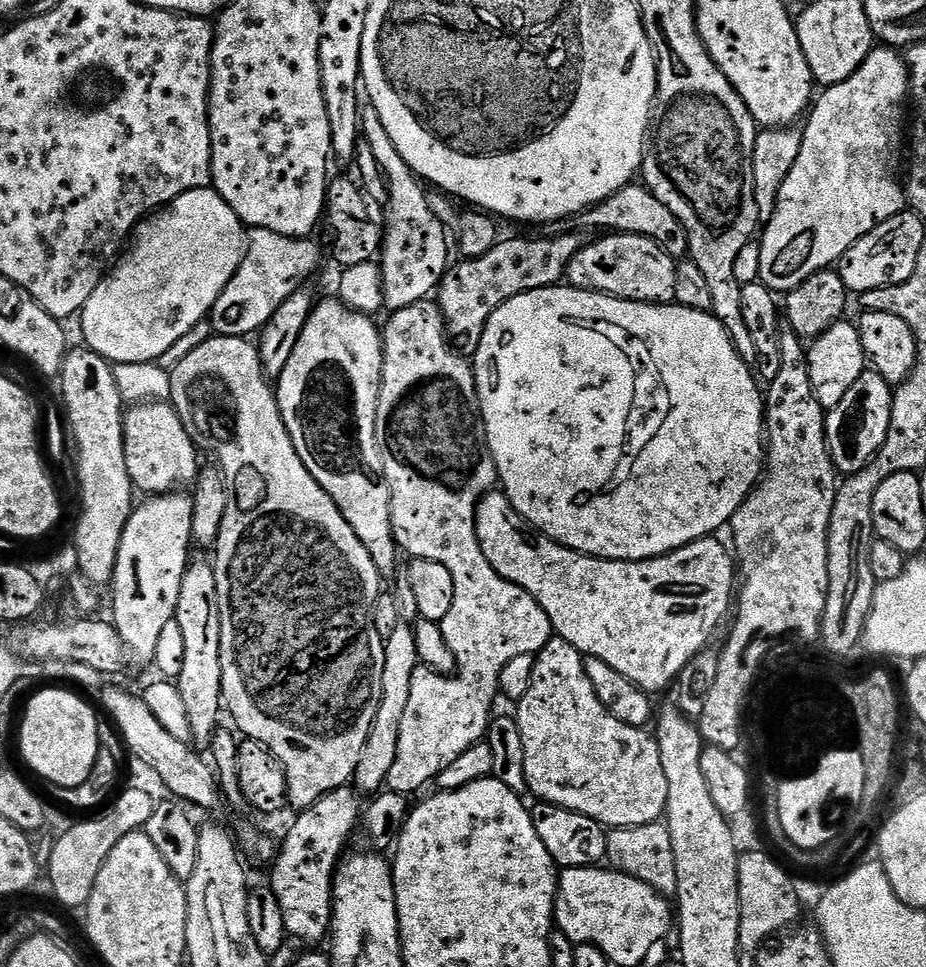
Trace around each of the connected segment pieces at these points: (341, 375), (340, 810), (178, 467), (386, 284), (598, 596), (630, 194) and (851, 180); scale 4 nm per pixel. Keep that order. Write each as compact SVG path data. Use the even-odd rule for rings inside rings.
M332 298L321 303L319 301L308 316L289 361L283 367L282 374L276 378L276 401L283 424L303 465L330 495L359 540L367 546L367 552L381 577L390 578L398 570L398 545L392 536L389 486L383 481L381 452L377 446L378 394L381 393L384 361L383 337L369 315L347 307L338 298Z
M345 786L334 790L330 794L326 794L322 798L318 798L318 802L314 802L308 808L301 808L295 813L296 821L288 828L288 837L284 841L279 841L278 851L275 853L274 859L271 861L270 867L272 867L272 880L270 880L270 887L274 890L274 898L278 898L278 906L282 906L282 919L286 921L286 930L288 931L289 937L293 941L301 940L304 946L320 946L320 944L329 939L332 931L332 882L336 874L338 865L341 863L342 857L345 855L344 847L348 844L348 839L352 836L352 831L357 831L358 825L362 820L362 800L358 795L357 789L352 786Z
M145 402L129 407L124 414L124 453L126 454L126 470L130 470L130 478L137 489L144 494L167 494L183 489L183 484L191 485L195 481L201 467L196 461L197 445L188 437L186 426L180 420L175 408L168 402Z
M371 106L365 107L362 112L362 138L370 144L389 190L382 227L382 247L378 253L383 307L395 310L414 306L420 300L429 299L439 289L450 267L450 236L444 233L444 224L436 217L424 193L425 185L402 158L402 154L398 154L394 142L390 142L390 134L386 134L386 126L382 126L382 118L378 118L378 110Z
M493 490L486 493L476 505L476 533L478 542L482 546L482 554L486 554L486 562L494 566L494 570L502 578L506 578L511 584L516 584L522 590L526 590L546 610L546 614L552 623L553 633L559 639L570 642L584 656L597 656L606 662L606 666L614 666L618 674L623 674L625 678L630 678L634 686L638 686L642 691L649 694L657 694L664 687L671 685L679 676L681 670L690 662L690 658L700 655L709 647L712 635L720 628L720 623L724 619L727 621L730 616L730 609L734 604L734 589L738 584L738 568L734 563L734 556L716 541L716 538L705 538L695 540L693 544L682 546L678 550L668 552L664 556L655 556L649 560L604 560L600 556L587 556L585 552L575 552L572 548L567 548L561 544L556 544L549 536L541 536L528 521L522 519L514 510L514 506L509 502L503 491Z
M636 182L615 192L610 198L606 198L588 211L580 213L578 223L581 224L581 226L579 225L581 229L597 228L597 233L600 234L620 233L630 236L645 236L653 240L663 252L670 254L673 258L684 258L689 255L688 235L678 222L678 218L674 218L674 214L670 214L670 209L662 206L662 202L658 202L658 198L654 198L654 194L649 192L647 187Z
M888 46L873 47L850 78L827 85L821 92L824 93L815 97L807 113L808 125L802 128L804 137L798 162L794 162L790 174L786 174L786 182L782 182L782 190L778 190L776 208L758 236L762 258L759 283L765 284L773 294L793 292L814 273L831 269L858 238L870 234L874 226L886 222L886 218L894 218L906 208L906 188L901 173L900 176L896 173L900 168L904 104L906 108L910 100L905 57Z

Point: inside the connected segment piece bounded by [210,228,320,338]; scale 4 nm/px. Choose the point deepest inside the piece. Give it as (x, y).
(274, 265)

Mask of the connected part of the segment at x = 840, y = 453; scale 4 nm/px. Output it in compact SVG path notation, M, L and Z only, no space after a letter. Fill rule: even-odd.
M865 370L854 382L854 386L843 395L842 402L827 409L824 417L826 442L837 473L845 477L852 476L866 467L878 454L890 430L893 391L893 385L888 384L882 374Z

